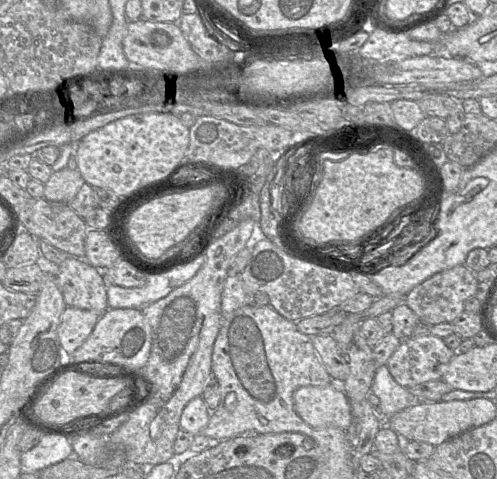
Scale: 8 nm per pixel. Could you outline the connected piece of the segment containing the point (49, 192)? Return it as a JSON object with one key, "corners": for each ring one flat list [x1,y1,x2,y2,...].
{"corners":[[65,168,52,172,44,183,44,198,51,202,69,204,83,184,84,180,78,170]]}

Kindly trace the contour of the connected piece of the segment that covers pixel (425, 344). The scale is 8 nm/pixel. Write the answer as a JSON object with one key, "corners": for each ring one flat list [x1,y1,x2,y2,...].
{"corners":[[431,334,411,336,402,340,386,365,399,385,412,388,428,381,441,379,444,373,444,366,451,361,455,354,456,352,445,344,443,338]]}

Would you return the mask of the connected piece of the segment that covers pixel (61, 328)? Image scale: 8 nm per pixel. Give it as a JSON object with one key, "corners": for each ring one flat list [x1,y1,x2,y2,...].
{"corners":[[66,306,57,328,62,349,72,355,90,336,101,315,88,310]]}

